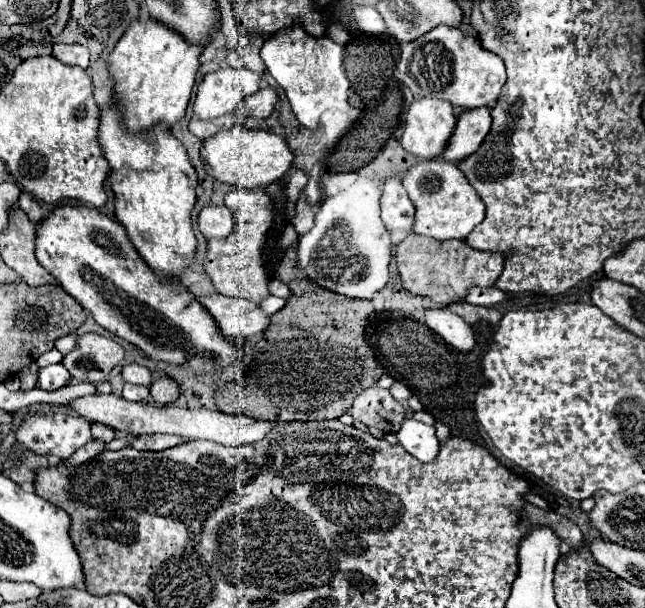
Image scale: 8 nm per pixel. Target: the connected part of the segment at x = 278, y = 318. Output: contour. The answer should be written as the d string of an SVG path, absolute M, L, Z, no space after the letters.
M294 245L282 257L276 279L286 283L292 291L288 303L278 313L270 315L270 325L264 331L262 339L256 343L254 357L242 377L232 383L216 383L214 403L218 411L228 415L246 415L260 421L322 421L322 419L338 419L346 413L358 393L374 385L384 369L376 363L372 349L364 341L364 327L374 317L374 307L370 301L350 301L346 297L338 297L336 293L326 293L326 289L318 289L318 285L310 285L298 269L294 269Z

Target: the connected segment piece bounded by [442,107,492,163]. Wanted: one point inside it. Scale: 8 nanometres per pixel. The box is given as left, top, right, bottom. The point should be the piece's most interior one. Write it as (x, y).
(473, 126)

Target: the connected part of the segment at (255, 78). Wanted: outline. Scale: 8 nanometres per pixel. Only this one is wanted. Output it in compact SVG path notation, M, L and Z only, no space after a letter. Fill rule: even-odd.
M234 67L212 71L198 83L194 115L198 119L216 119L238 109L258 89L260 75L254 71Z

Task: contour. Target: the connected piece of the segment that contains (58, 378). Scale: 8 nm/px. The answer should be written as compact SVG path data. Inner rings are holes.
M62 363L58 365L48 365L42 367L38 373L38 387L46 389L46 391L56 391L60 387L64 387L70 379L70 373L66 371L66 367Z

